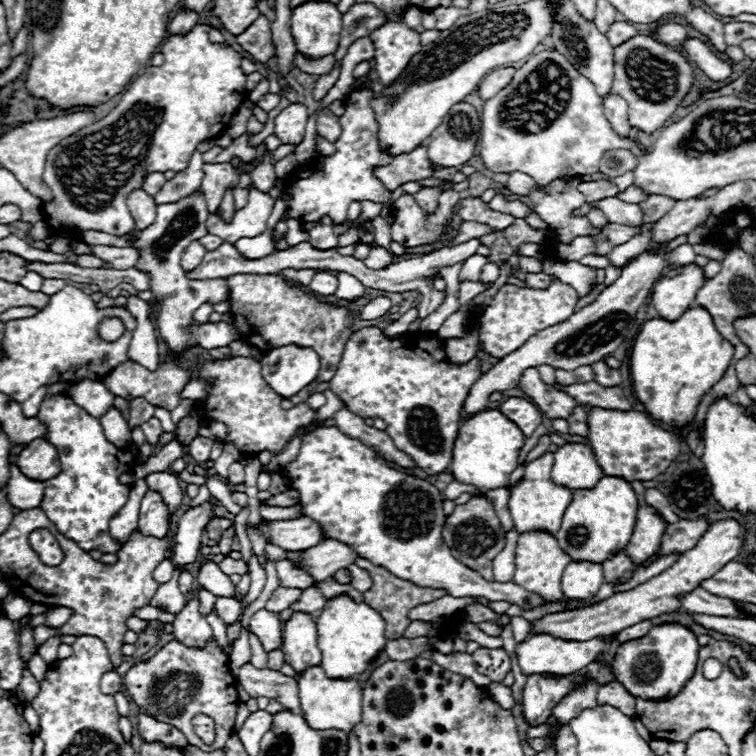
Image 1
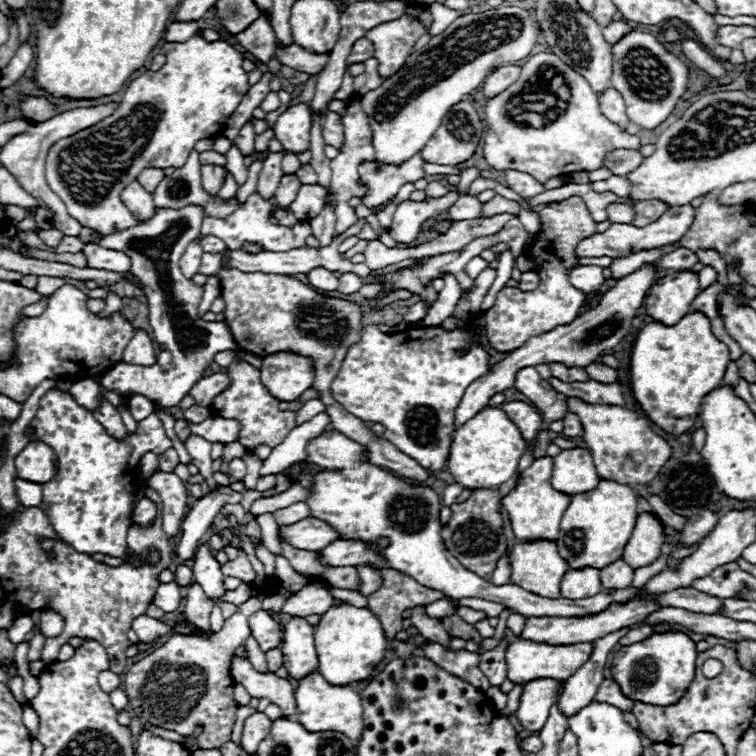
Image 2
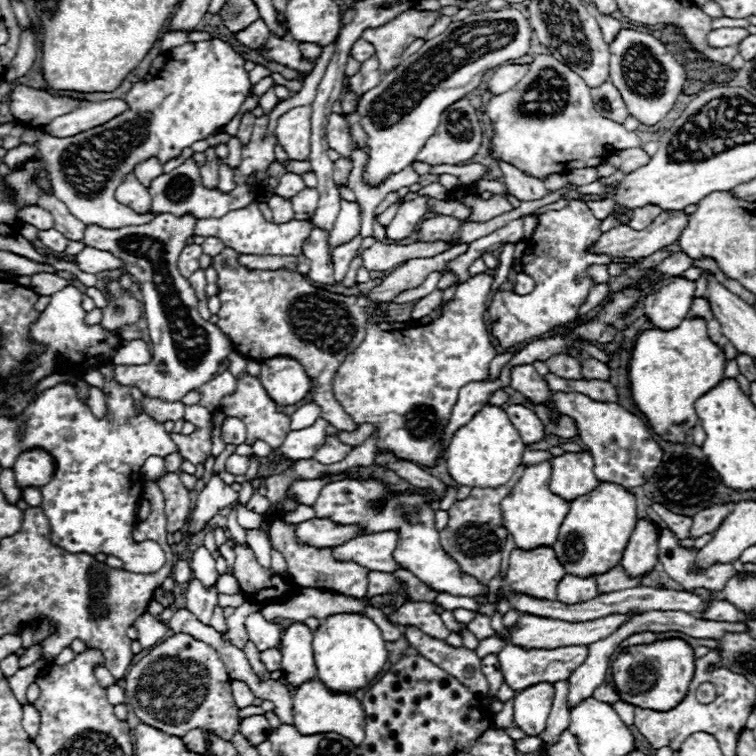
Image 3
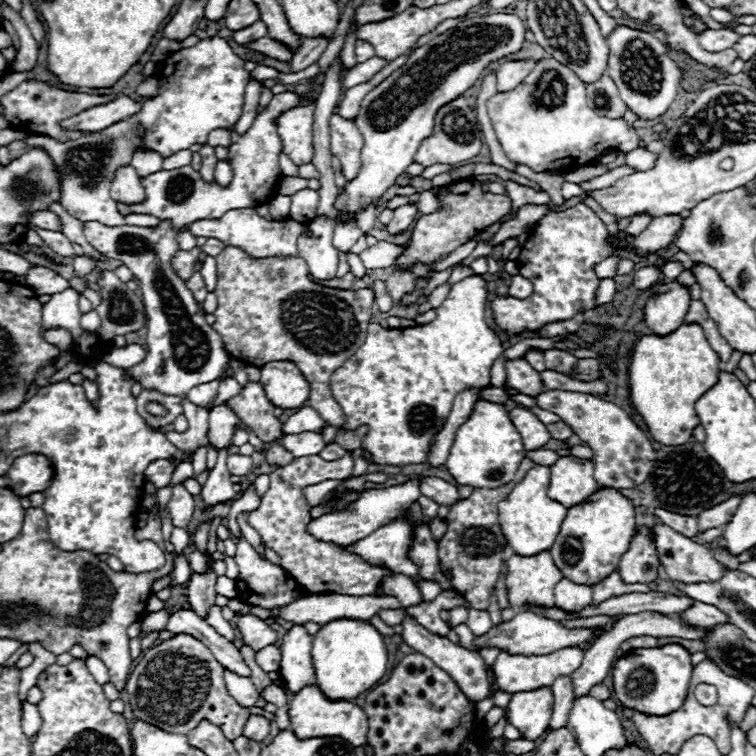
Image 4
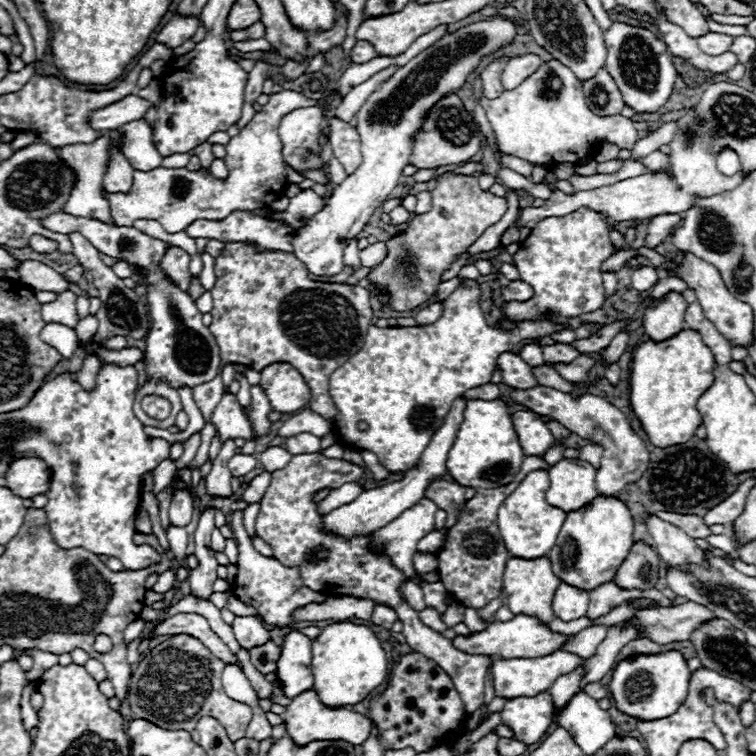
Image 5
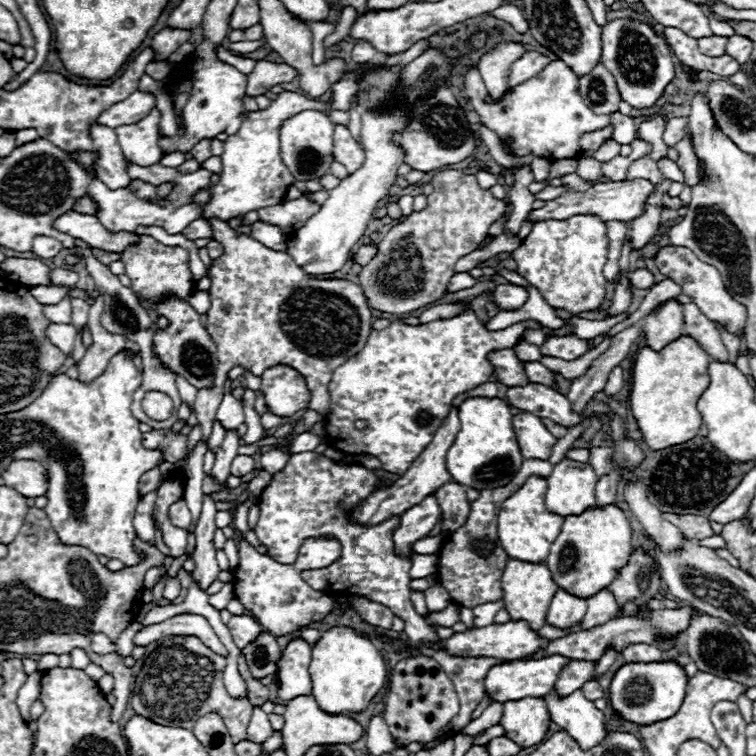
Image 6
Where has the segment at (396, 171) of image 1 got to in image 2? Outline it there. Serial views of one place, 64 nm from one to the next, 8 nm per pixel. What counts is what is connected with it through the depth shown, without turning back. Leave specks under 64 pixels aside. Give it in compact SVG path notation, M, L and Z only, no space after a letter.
M420 152L408 160L402 162L400 166L394 164L386 164L386 166L376 166L376 164L364 164L360 166L360 176L362 180L366 180L370 184L370 194L362 200L364 206L378 206L384 200L396 196L396 192L400 190L400 186L408 184L408 182L416 182L420 178L426 176L424 166L426 162L422 160Z

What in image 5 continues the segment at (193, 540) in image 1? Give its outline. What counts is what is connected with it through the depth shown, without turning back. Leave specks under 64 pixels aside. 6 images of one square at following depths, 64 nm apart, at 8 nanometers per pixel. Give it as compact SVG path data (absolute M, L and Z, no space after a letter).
M226 440L222 444L222 450L218 452L216 460L212 462L212 472L206 476L206 492L210 496L220 496L220 498L228 498L232 496L232 474L228 470L228 458L232 458L232 454L236 454L236 446L234 440Z

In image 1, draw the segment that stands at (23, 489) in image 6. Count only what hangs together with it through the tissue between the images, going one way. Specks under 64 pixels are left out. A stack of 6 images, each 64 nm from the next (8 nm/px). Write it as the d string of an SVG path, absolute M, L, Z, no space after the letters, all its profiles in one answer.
M44 438L32 440L18 456L18 466L32 480L50 480L52 476L60 474L58 450Z

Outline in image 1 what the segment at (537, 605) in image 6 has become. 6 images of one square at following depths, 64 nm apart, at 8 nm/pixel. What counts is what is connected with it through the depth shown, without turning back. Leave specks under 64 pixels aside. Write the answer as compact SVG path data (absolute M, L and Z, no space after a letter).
M544 530L524 532L524 534L520 534L518 546L516 546L516 572L514 572L512 582L516 582L518 586L522 586L528 592L542 596L548 602L562 600L564 592L560 586L560 578L562 578L564 566L568 562L570 562L570 556L560 548L556 536L552 536Z

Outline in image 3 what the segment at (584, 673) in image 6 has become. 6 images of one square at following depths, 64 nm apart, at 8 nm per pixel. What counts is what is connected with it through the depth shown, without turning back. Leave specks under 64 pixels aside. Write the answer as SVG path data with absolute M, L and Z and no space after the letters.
M556 682L554 684L556 694L554 694L554 704L550 710L550 718L546 722L546 728L540 732L540 738L546 746L552 746L558 742L560 734L568 728L570 724L570 710L566 706L566 696L568 696L568 682Z

